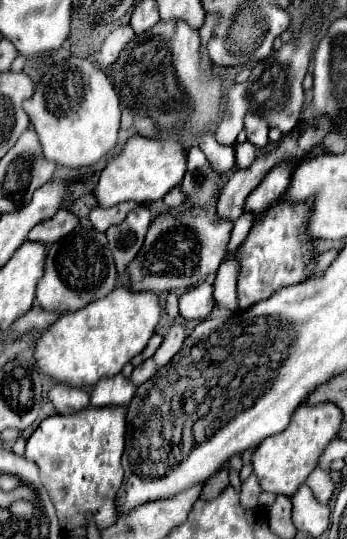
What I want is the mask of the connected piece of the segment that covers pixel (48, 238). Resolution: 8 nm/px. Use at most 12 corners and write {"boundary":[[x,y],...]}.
{"boundary":[[69,210],[37,224],[29,242],[53,244],[77,226]]}

